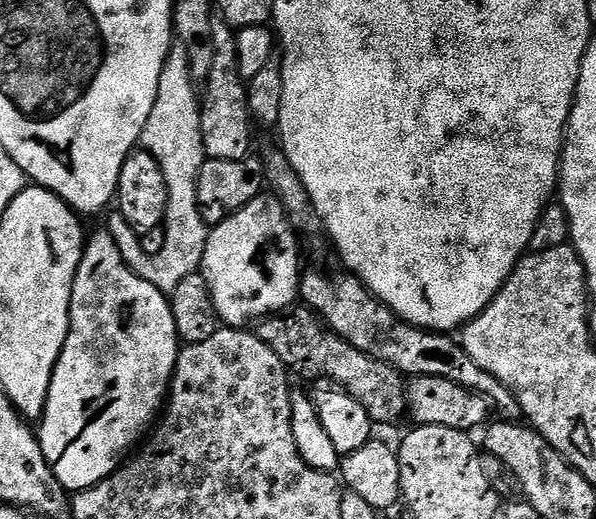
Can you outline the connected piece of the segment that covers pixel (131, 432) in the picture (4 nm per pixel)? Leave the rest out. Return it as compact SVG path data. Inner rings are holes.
M108 232L91 234L72 285L70 332L37 432L44 457L67 493L95 487L118 470L125 451L163 410L179 350L169 298L135 275Z

